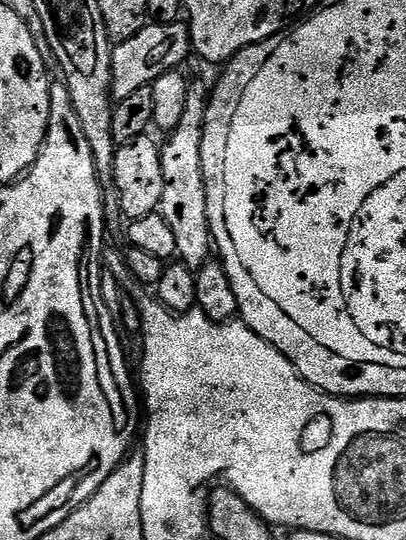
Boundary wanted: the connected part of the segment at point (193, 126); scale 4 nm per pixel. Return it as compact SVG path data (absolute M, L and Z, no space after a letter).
M196 81L190 82L187 89L185 113L183 113L182 119L179 120L179 125L175 125L175 129L168 132L165 142L160 145L161 168L163 169L163 197L161 198L159 214L163 217L163 221L167 221L171 234L175 236L176 258L194 269L210 262L211 248L214 246L212 229L208 223L207 189L204 187L203 162L200 152L200 146L203 144L204 119L205 114L208 112L210 92L209 83L207 85L205 83L196 83Z

